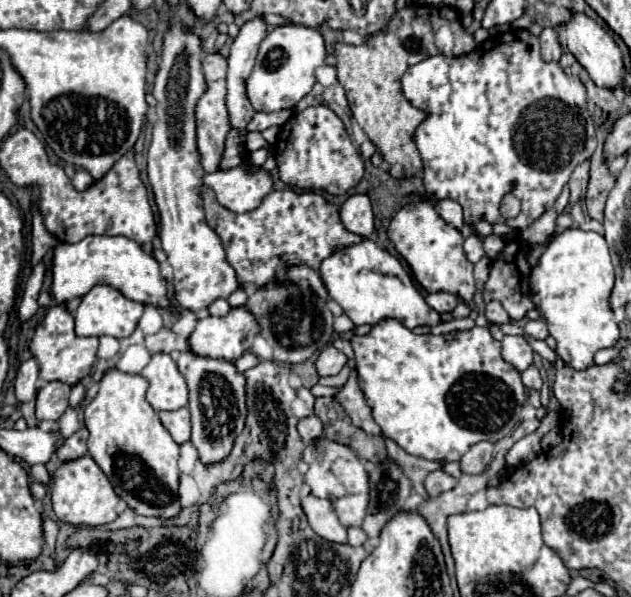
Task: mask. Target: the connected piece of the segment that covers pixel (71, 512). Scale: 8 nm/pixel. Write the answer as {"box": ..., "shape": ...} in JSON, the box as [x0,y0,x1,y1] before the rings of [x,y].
{"box":[52,455,118,527],"shape":[[[82,455],[72,461],[64,461],[52,475],[52,507],[58,521],[76,525],[76,527],[98,527],[116,519],[118,497],[104,475],[104,471],[96,465],[90,455]]]}

